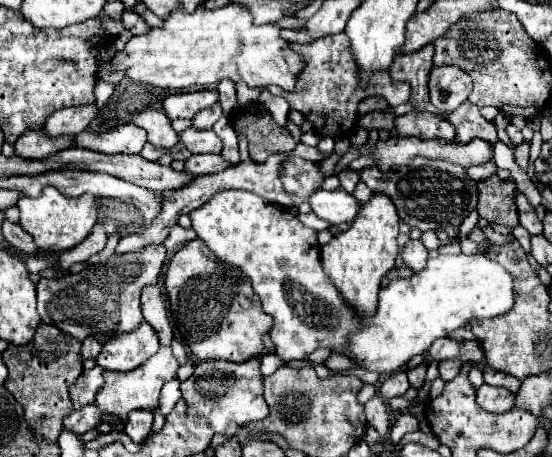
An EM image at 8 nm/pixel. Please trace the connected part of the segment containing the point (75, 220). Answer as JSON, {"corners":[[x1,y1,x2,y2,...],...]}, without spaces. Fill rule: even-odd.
{"corners":[[45,187,39,197,21,197,17,207,21,211,19,225,35,239,35,245,47,253,63,253,73,249,91,233,97,223,97,211,93,207,91,195,69,199,55,187]]}

